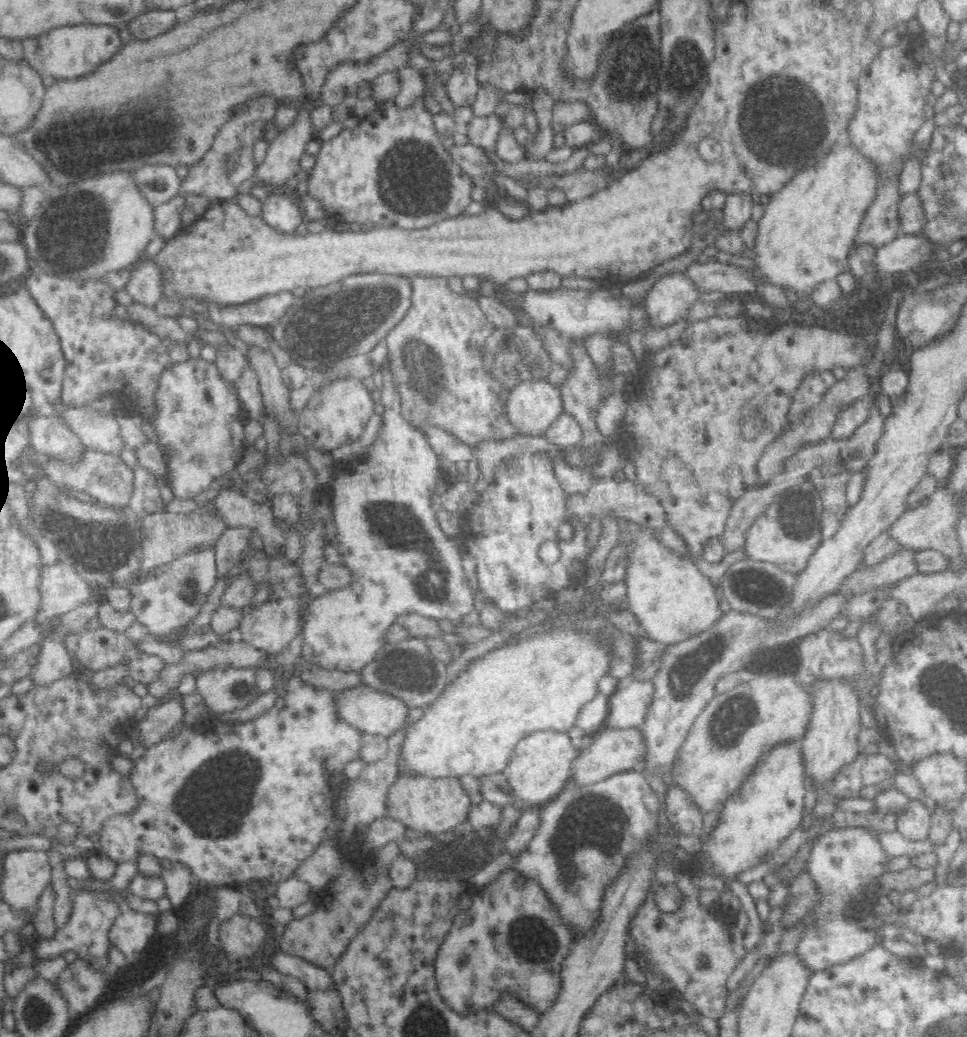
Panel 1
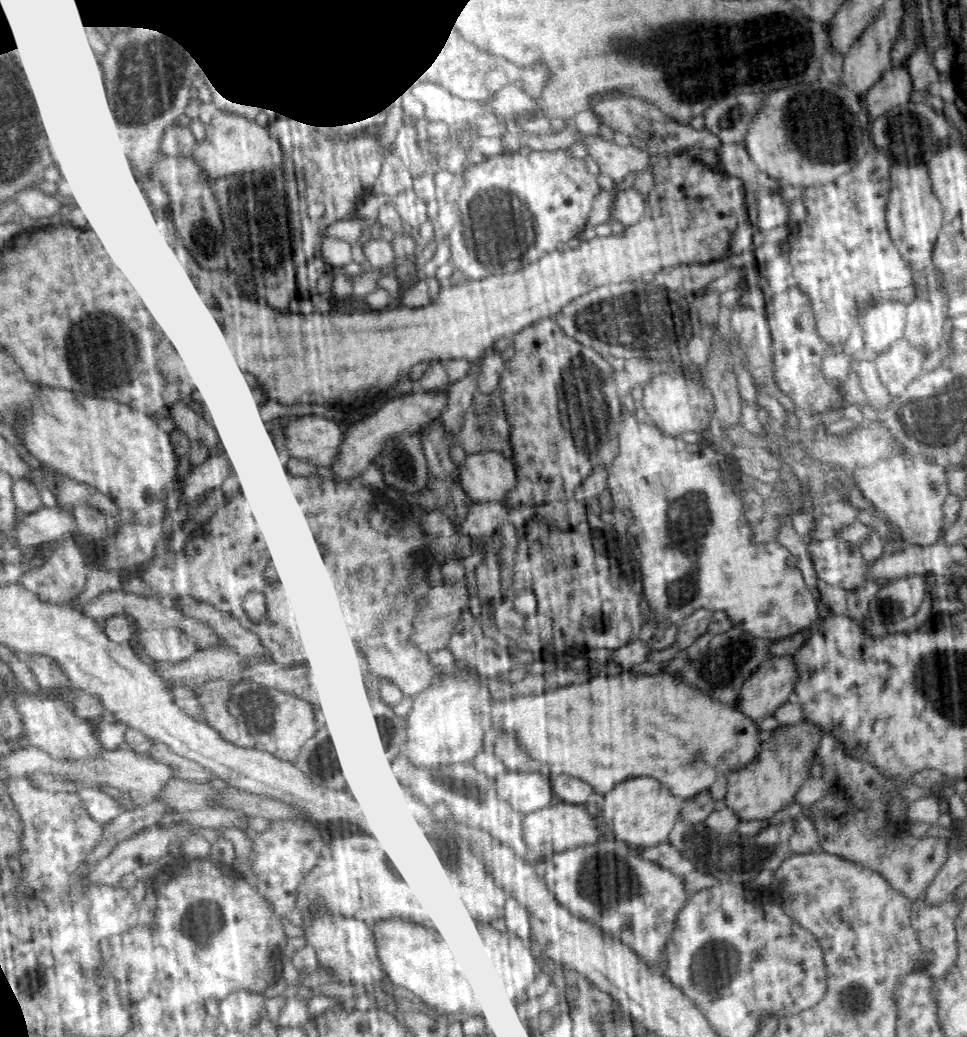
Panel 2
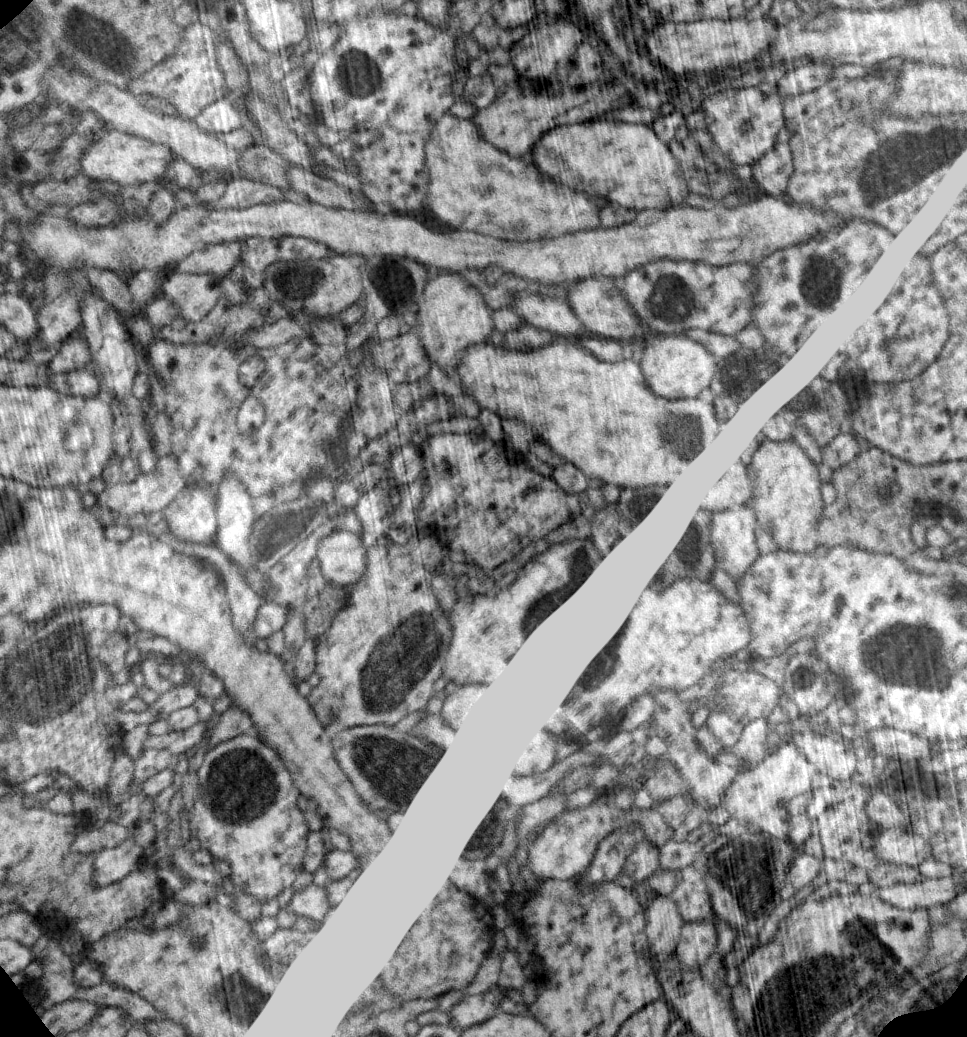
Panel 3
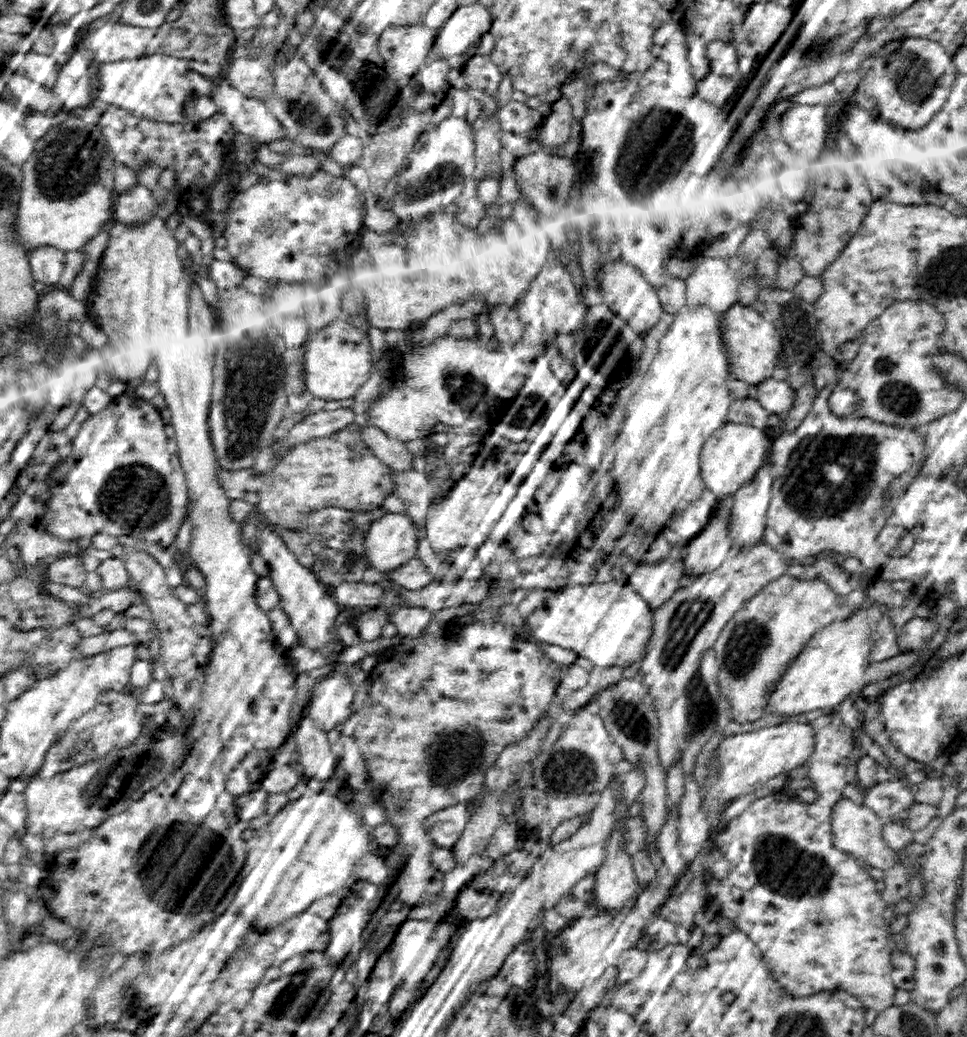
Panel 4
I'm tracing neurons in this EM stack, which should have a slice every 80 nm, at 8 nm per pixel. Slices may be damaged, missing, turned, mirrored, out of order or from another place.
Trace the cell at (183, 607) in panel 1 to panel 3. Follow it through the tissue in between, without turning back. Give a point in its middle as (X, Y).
(761, 797)

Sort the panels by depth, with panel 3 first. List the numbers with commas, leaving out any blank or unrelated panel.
3, 2, 1, 4

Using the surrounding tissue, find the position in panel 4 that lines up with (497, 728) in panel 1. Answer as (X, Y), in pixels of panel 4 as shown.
(685, 425)

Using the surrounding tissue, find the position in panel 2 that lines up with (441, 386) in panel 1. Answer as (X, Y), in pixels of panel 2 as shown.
(573, 421)

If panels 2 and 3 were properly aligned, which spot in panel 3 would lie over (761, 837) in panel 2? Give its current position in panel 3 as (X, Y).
(814, 426)

